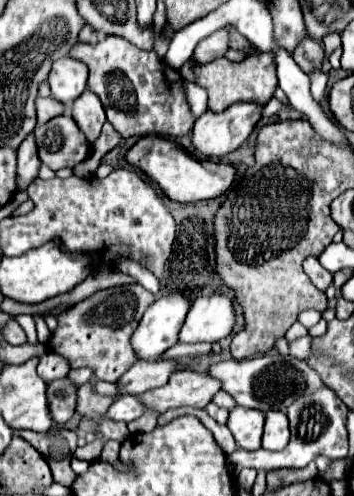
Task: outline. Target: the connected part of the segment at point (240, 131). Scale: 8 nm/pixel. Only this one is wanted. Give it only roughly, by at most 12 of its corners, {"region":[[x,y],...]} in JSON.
{"region":[[233,103],[205,111],[193,143],[223,157],[253,133],[263,105]]}

